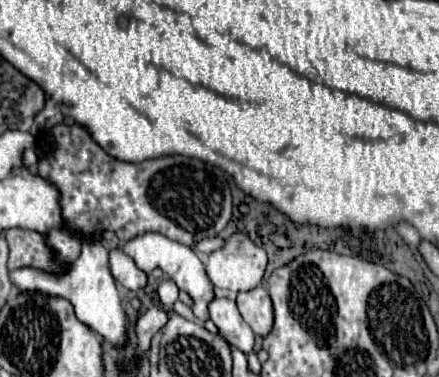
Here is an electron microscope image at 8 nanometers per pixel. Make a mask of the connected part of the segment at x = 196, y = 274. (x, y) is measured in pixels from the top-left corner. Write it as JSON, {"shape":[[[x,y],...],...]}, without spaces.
{"shape":[[[148,232],[148,234],[140,234],[132,240],[128,240],[124,246],[122,246],[124,254],[128,254],[136,266],[144,272],[152,272],[154,268],[160,268],[170,280],[176,282],[176,286],[180,290],[186,290],[190,296],[194,296],[198,302],[196,306],[192,308],[194,310],[194,316],[202,322],[208,320],[208,302],[214,298],[214,290],[212,290],[212,284],[204,272],[204,266],[200,262],[200,258],[196,256],[196,252],[190,248],[190,246],[184,246],[184,244],[178,244],[162,234],[156,234],[156,232]]]}

